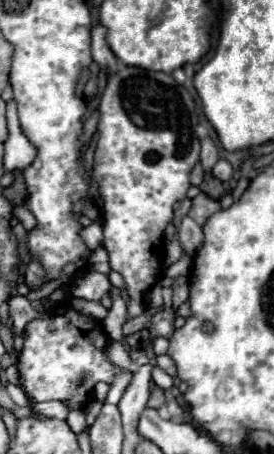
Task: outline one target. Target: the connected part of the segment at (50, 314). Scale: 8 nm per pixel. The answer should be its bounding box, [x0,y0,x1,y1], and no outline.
[17,307,119,409]

